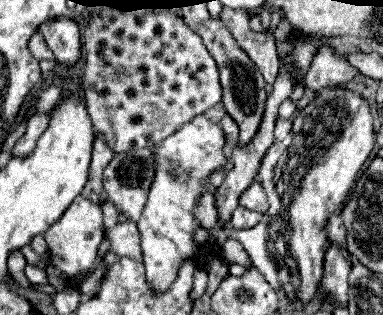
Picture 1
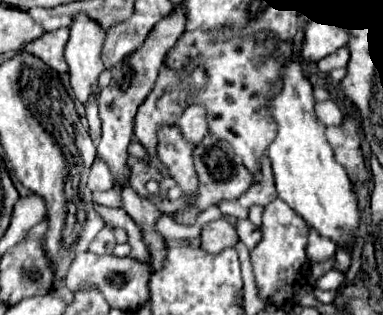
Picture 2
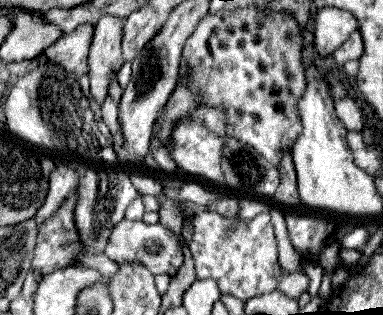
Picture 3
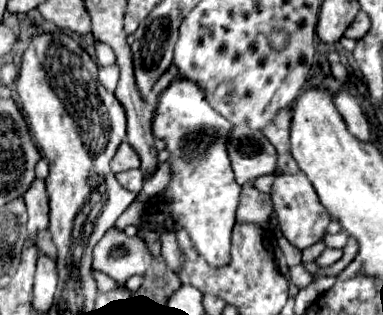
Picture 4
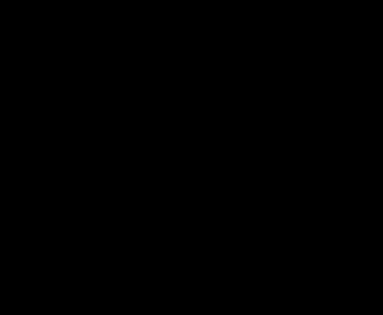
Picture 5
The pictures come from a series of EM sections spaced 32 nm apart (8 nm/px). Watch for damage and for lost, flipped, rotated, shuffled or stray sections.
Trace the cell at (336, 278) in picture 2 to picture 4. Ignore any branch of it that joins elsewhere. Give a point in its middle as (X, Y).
(331, 257)

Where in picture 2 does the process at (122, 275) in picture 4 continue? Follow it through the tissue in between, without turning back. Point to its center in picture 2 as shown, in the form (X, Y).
(126, 282)

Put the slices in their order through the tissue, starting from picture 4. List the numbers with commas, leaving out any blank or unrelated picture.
4, 1, 3, 2

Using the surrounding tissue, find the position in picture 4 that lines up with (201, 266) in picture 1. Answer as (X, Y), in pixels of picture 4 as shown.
(168, 227)

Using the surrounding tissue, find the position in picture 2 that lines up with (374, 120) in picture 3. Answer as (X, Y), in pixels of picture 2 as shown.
(352, 118)

